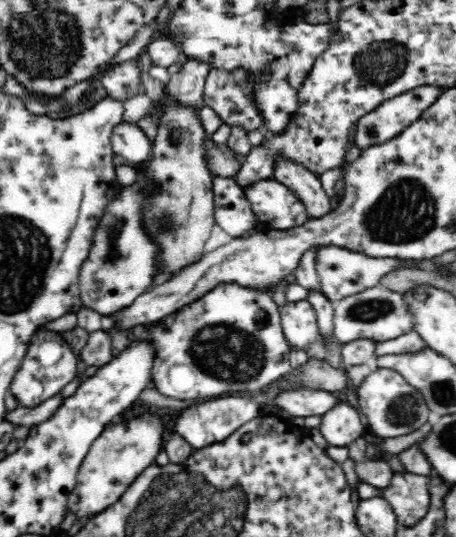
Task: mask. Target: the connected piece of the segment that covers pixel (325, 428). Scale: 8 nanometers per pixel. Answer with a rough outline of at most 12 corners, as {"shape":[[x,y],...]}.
{"shape":[[342,401],[321,417],[328,446],[350,448],[363,437],[361,413]]}

